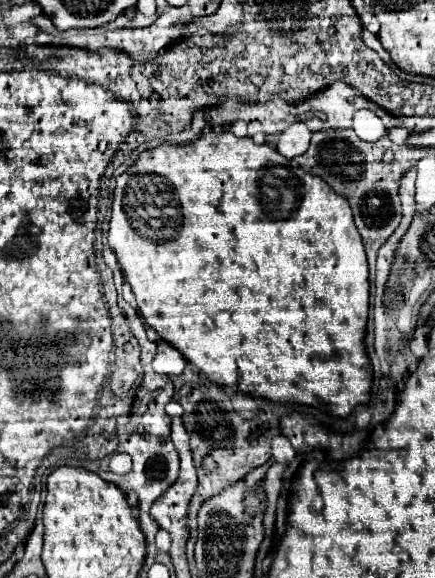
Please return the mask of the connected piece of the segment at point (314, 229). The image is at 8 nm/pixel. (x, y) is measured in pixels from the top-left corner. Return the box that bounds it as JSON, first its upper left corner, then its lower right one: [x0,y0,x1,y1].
[108,131,372,417]

